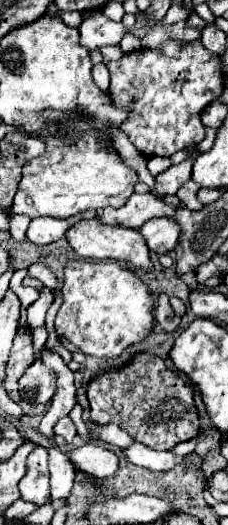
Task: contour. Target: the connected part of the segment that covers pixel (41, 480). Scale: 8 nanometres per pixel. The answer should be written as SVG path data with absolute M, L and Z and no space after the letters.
M37 445L27 459L27 475L19 481L21 499L35 505L45 505L49 501L49 471L47 471L47 449Z

